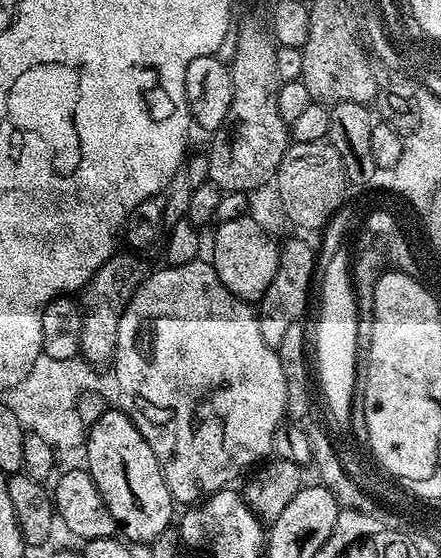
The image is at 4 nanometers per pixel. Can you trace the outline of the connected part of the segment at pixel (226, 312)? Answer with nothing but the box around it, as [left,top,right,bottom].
[111,258,287,506]

